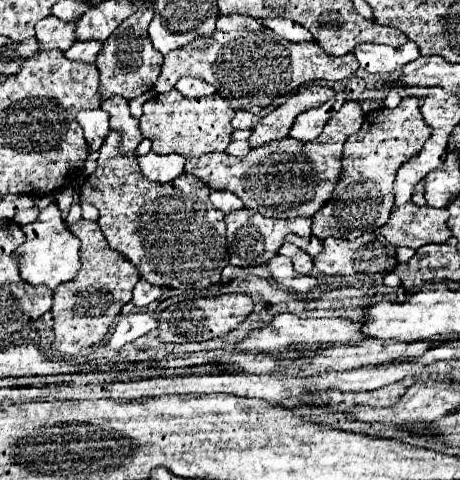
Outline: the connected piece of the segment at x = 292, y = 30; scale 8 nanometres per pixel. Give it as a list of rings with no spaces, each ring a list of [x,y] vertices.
[[[273,19],[273,23],[271,23],[271,21],[263,21],[263,25],[273,27],[273,31],[275,31],[277,35],[281,35],[283,39],[287,39],[287,41],[291,41],[291,43],[313,41],[311,33],[309,33],[307,29],[303,29],[301,25],[297,25],[295,21],[291,21],[291,19]]]

